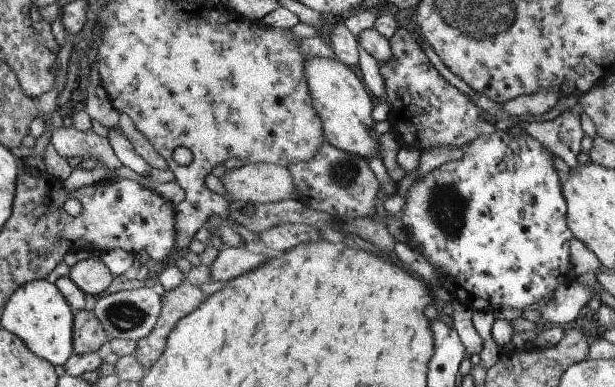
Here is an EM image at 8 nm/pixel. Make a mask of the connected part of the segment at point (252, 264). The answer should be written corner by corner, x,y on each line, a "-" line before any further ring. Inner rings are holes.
242,246
238,248
225,247
209,264
209,281
225,282
245,274
247,270
255,270
257,266
266,263
265,256
259,253
250,254

